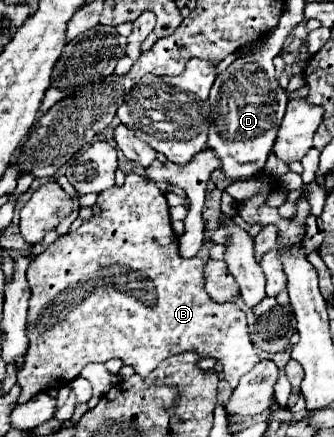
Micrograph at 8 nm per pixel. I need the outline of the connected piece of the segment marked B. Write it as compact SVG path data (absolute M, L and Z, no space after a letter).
M131 171L123 185L113 185L99 193L101 215L83 223L77 231L61 235L47 251L37 255L27 271L31 287L27 339L29 351L23 367L17 371L21 387L19 403L25 403L39 391L57 389L73 381L87 363L105 363L113 357L133 367L141 377L149 375L161 361L183 351L197 351L203 357L215 357L223 363L223 377L235 389L241 375L261 359L249 339L245 313L233 303L217 303L205 291L201 257L183 259L177 249L177 235L171 229L169 205L161 189Z

